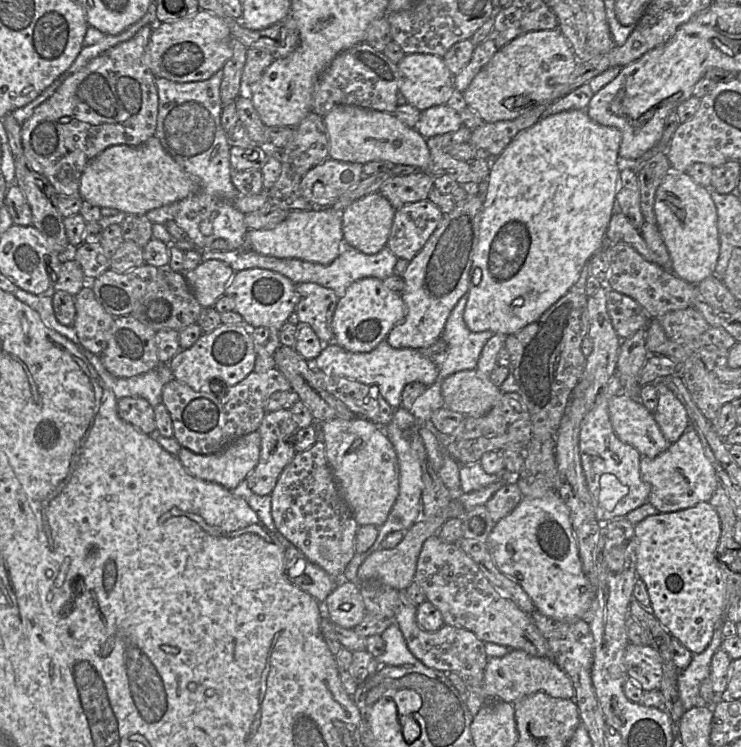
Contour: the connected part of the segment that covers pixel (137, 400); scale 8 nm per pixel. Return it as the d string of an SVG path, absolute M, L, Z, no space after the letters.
M124 397L117 401L118 415L146 435L156 435L154 408L141 397Z

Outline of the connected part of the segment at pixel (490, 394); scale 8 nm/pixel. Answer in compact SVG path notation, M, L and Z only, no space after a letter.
M476 368L461 370L444 379L441 385L444 407L463 414L465 417L478 418L487 414L497 403L501 390L495 386L490 377L480 373Z

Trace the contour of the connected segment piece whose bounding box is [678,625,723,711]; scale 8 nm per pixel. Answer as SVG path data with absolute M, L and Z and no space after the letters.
M720 625L715 629L707 648L699 654L694 654L689 666L679 672L678 691L685 711L694 707L708 706L700 695L700 686L710 675L712 656L721 648L722 641Z

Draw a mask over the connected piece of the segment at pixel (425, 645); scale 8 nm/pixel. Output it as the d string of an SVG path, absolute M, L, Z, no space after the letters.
M406 590L398 591L398 596L398 609L394 622L398 624L412 655L428 668L457 673L468 690L479 689L483 683L485 667L489 660L484 642L469 630L447 624L443 624L435 632L423 630L417 623L417 608L408 599Z

